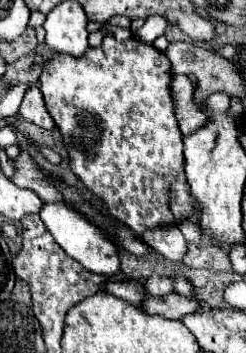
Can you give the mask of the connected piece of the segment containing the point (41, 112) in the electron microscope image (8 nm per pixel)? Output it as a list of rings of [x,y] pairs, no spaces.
[[[32,85],[26,91],[18,113],[20,113],[22,119],[26,119],[26,121],[30,121],[30,123],[34,123],[34,125],[38,125],[42,129],[54,129],[56,127],[54,119],[50,117],[48,109],[44,105],[44,99],[42,99],[42,93],[40,93],[38,85]]]

